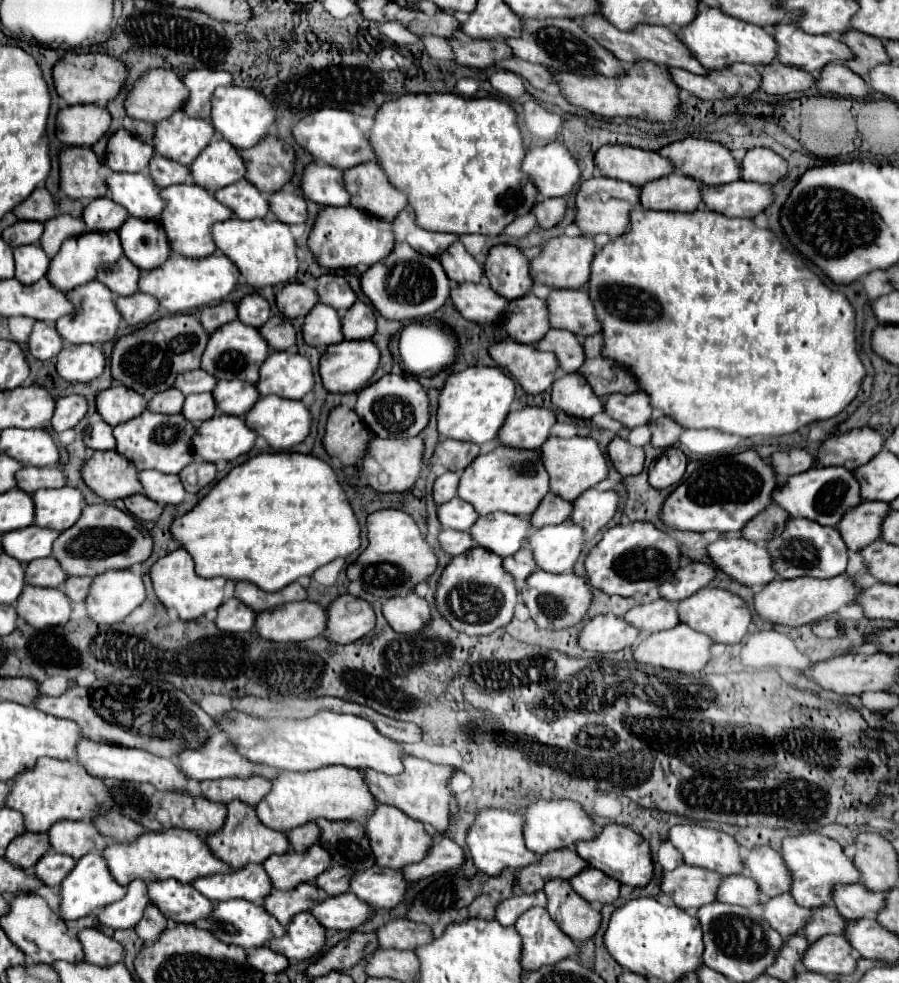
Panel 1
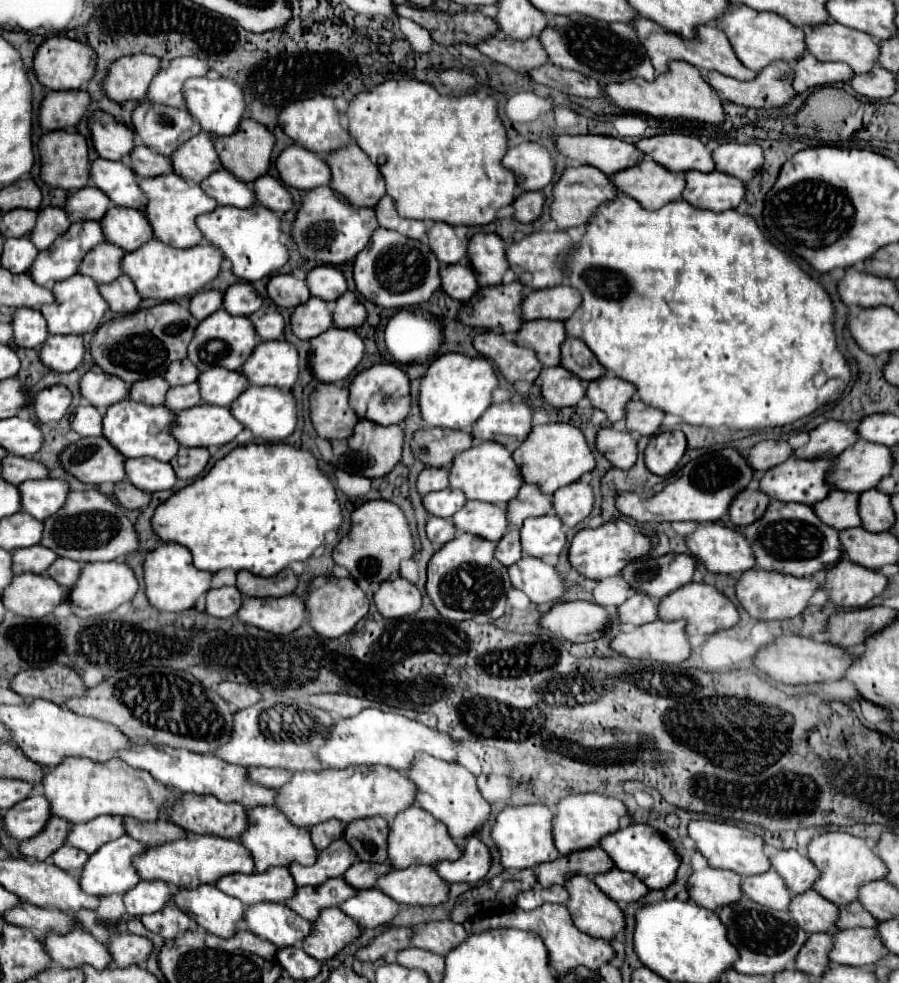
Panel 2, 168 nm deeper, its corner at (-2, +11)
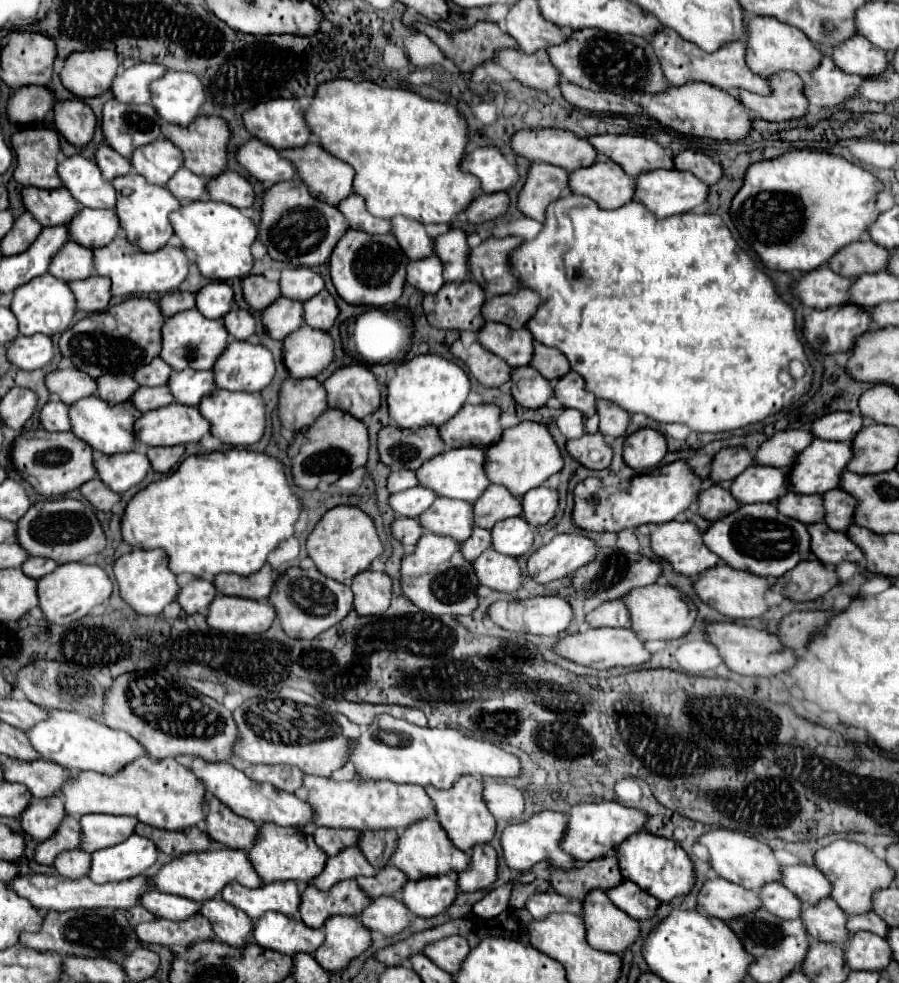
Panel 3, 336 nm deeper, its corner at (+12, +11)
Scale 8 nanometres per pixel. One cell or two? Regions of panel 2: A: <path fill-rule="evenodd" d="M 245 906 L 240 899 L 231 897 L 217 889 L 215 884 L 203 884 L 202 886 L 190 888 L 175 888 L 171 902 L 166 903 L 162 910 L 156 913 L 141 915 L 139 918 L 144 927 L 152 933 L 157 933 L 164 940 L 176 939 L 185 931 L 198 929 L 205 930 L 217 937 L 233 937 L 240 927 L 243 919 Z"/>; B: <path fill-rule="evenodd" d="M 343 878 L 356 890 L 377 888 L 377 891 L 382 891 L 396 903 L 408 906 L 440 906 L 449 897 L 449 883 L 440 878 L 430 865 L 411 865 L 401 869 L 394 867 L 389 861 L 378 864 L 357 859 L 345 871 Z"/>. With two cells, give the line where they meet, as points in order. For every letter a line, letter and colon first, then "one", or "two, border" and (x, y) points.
A: two, border (171, 902), (180, 908), (196, 926)
B: two, border (392, 865), (389, 870), (376, 879), (376, 887)

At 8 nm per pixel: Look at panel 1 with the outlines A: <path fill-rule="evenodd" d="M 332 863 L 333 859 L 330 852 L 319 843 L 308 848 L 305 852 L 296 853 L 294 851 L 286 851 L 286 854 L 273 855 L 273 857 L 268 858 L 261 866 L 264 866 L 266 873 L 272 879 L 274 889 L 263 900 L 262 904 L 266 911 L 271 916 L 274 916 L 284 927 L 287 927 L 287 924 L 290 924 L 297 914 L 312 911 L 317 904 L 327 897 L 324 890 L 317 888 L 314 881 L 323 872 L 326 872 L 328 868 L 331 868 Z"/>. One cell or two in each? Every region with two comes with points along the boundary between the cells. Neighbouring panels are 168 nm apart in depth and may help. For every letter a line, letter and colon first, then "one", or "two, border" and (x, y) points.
A: two, border (313, 882), (302, 882), (290, 890), (274, 889)

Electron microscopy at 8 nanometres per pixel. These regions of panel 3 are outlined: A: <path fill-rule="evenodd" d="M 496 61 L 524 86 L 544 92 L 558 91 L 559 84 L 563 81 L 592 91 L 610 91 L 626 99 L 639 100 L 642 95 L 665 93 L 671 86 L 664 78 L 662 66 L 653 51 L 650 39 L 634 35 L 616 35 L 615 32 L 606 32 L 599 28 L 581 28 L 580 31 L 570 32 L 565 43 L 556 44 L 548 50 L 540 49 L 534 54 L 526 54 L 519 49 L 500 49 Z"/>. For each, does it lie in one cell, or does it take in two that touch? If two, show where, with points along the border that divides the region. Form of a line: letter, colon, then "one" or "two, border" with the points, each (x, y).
A: two, border (547, 50), (548, 58), (559, 71), (562, 80)

